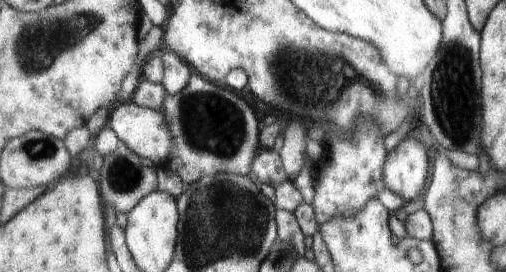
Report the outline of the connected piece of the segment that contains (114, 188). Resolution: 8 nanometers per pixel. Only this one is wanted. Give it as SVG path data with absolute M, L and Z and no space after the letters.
M121 142L119 148L104 159L104 165L100 171L100 188L103 198L109 200L111 205L108 210L117 212L119 219L123 219L142 198L158 190L155 166L146 167L140 159L136 152Z

